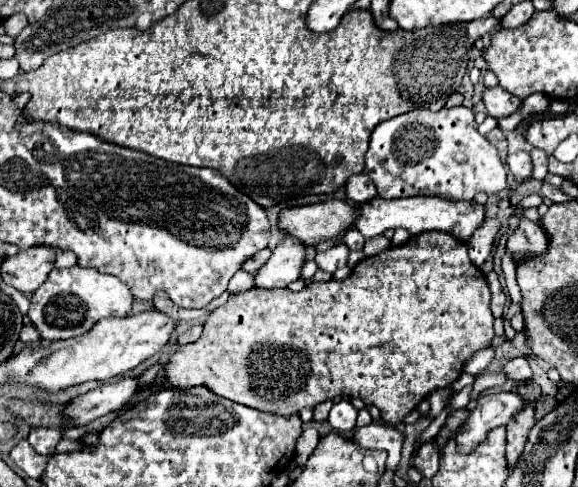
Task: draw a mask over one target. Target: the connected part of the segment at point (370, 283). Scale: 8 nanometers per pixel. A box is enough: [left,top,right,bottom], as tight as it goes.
[164,232,494,426]

